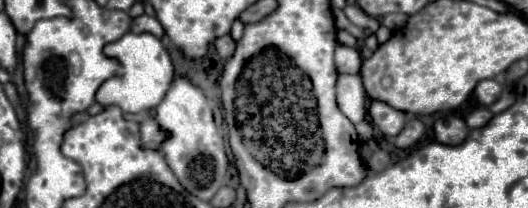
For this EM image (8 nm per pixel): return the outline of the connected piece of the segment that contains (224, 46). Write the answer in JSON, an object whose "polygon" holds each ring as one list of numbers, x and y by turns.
{"polygon":[[219,36,219,38,213,42,213,46,217,48,217,54,225,60,225,58,229,58,229,56,233,54,235,42,231,40,231,36]]}

